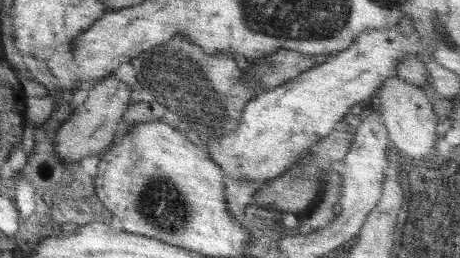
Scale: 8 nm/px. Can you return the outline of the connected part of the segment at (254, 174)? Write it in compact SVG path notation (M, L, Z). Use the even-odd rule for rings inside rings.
M399 25L363 32L353 40L351 46L337 54L333 53L331 56L322 58L315 67L304 71L299 77L283 83L282 86L274 86L273 89L259 93L255 99L247 103L235 131L223 137L207 139L201 145L209 152L213 162L223 168L225 177L229 176L233 180L251 180L258 186L263 181L270 181L287 171L289 165L297 161L301 151L305 153L311 145L316 145L332 130L337 129L352 106L359 102L372 103L377 91L383 87L383 81L396 77L395 69L401 59L415 57L424 64L429 62L435 48L423 45L421 39L422 35L417 31L405 35Z

